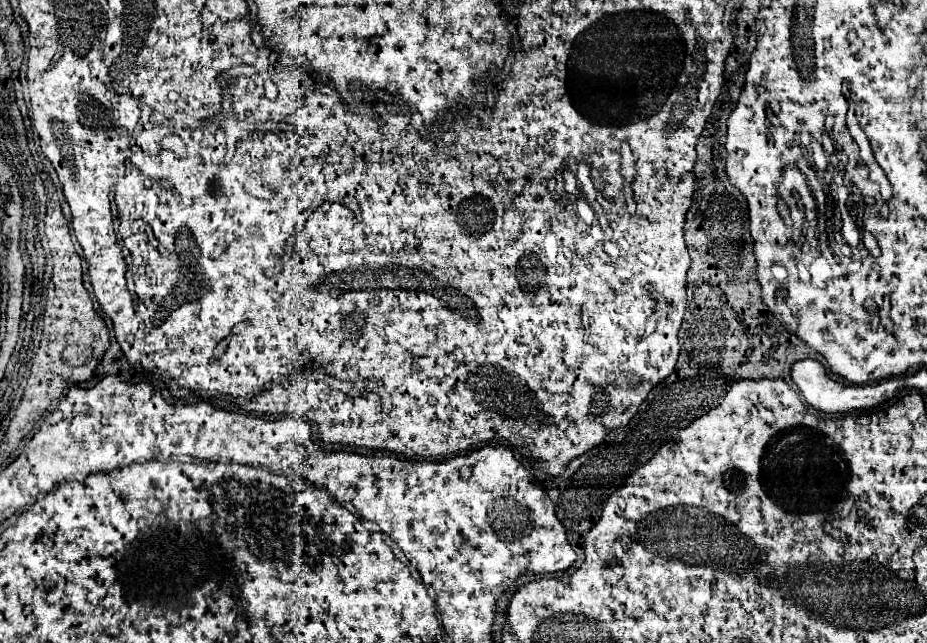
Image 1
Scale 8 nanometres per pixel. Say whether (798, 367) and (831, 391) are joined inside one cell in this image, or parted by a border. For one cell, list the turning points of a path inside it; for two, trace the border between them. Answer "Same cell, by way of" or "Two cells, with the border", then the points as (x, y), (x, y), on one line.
Same cell, by way of (815, 382)

